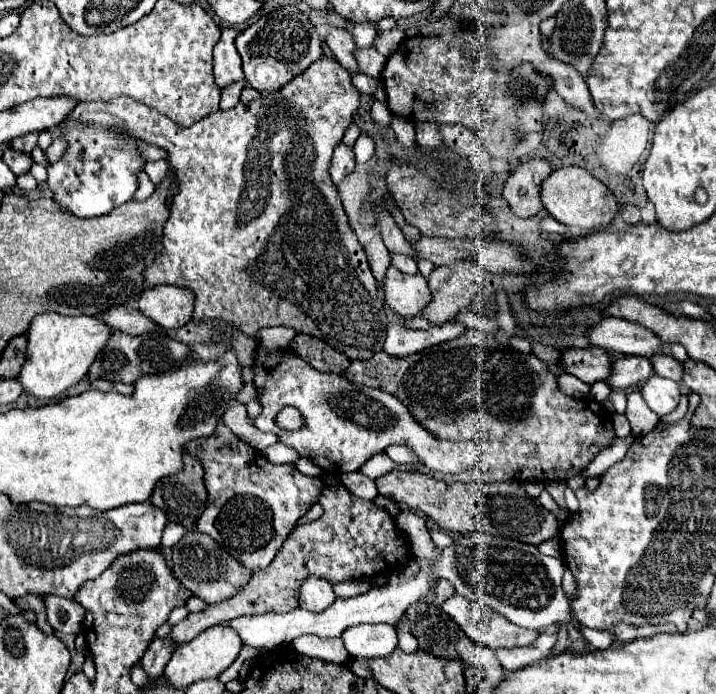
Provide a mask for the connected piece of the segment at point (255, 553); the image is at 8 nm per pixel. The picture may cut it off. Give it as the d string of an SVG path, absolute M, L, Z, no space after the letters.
M223 421L217 423L211 435L193 439L183 449L199 459L205 471L207 505L195 521L195 531L215 539L251 573L265 569L273 561L285 539L293 533L299 517L319 501L325 489L321 477L301 475L291 463L269 463L261 451L251 449Z

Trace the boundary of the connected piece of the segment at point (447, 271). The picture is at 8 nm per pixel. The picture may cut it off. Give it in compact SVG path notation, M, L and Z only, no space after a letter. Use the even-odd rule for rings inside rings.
M471 259L455 261L447 267L435 267L427 279L433 299L423 311L423 317L435 325L443 325L455 317L459 309L469 305L483 289L485 275L485 269Z

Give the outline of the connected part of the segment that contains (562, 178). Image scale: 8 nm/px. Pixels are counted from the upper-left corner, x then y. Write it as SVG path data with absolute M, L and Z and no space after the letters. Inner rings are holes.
M575 165L553 171L541 183L541 201L545 205L545 211L551 217L555 217L559 223L563 223L567 227L589 229L589 231L607 227L619 211L611 189L605 183L601 183L597 177L593 177L589 171L575 167Z

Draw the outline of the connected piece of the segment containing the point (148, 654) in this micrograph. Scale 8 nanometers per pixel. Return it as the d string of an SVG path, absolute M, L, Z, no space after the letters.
M163 637L163 639L153 639L149 649L145 651L143 659L141 659L141 665L143 669L147 671L149 677L159 677L163 675L163 669L165 665L169 663L171 655L173 655L173 649L177 645L173 645L173 641L169 637Z

